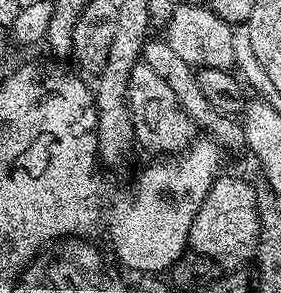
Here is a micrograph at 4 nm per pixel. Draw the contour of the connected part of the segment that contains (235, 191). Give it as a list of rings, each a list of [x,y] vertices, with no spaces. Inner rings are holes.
[[[219,174],[215,179],[204,205],[192,221],[189,250],[204,257],[212,257],[222,269],[242,269],[255,258],[260,234],[260,217],[257,216],[256,193],[250,183],[237,179],[234,175]]]

